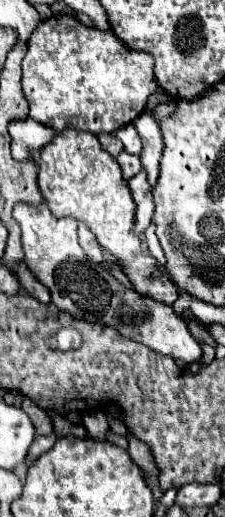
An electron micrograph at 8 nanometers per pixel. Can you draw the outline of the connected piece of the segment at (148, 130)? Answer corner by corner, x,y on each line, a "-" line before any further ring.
143,112
135,122
133,122
141,134
143,140
143,150
141,150
141,164
149,176
149,184
153,186
157,176
159,176
159,156
163,152
163,138
159,132
159,126
155,124
153,112

